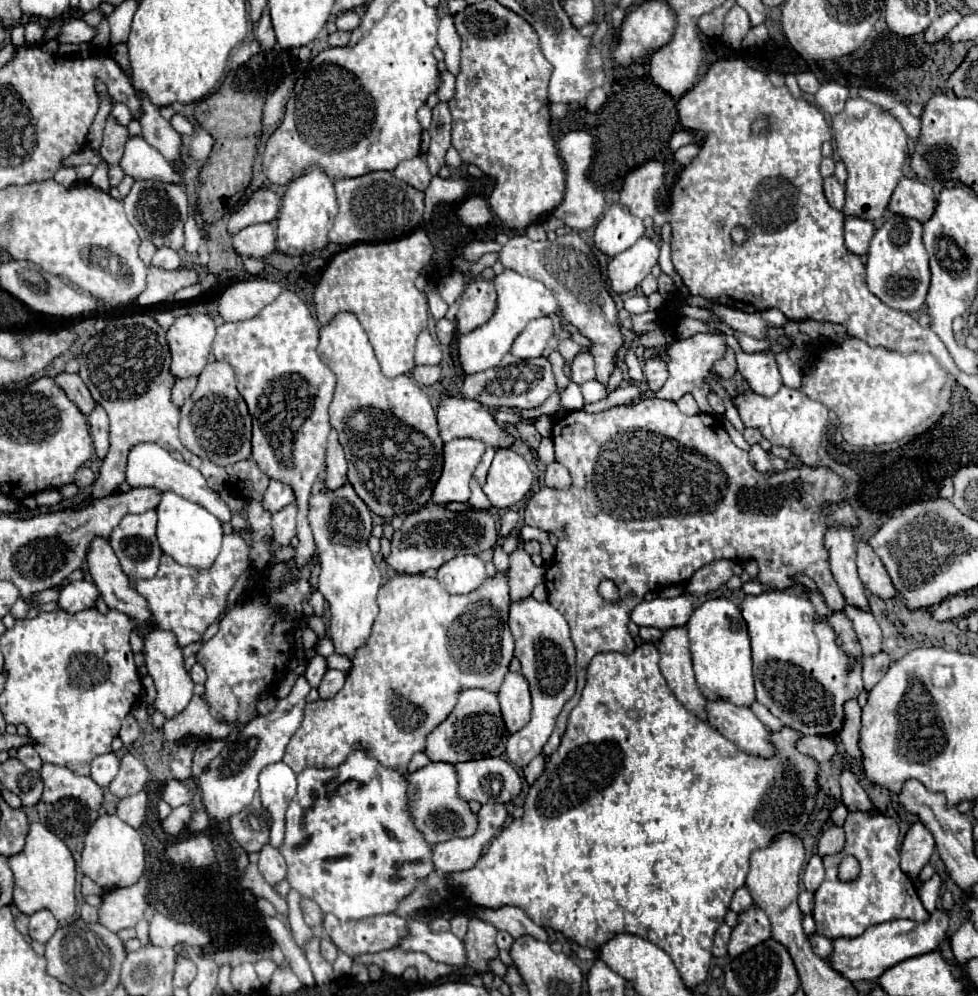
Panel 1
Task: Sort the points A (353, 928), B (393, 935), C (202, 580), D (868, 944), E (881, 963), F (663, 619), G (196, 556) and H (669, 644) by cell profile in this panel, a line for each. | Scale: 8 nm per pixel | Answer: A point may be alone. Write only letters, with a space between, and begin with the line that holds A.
A B
C
D E
F
G
H

